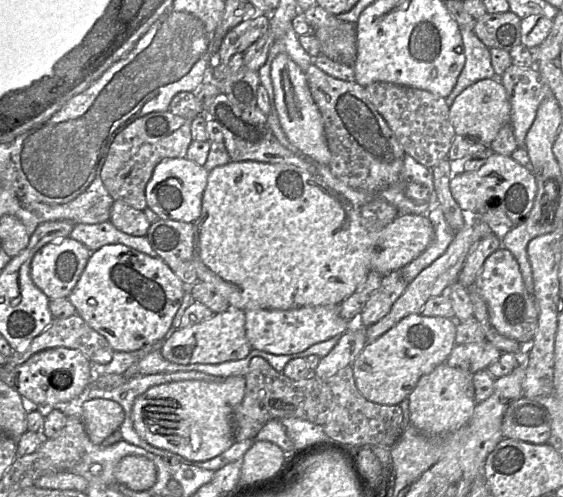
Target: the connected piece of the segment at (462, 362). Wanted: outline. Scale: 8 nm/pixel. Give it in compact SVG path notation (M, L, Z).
M488 340L479 343L455 344L446 362L451 367L461 368L475 374L498 361L501 353Z

